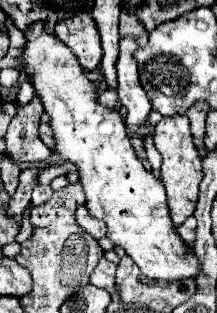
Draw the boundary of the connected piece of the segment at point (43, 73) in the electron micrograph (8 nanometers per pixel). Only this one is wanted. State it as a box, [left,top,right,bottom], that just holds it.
[21,22,197,282]

